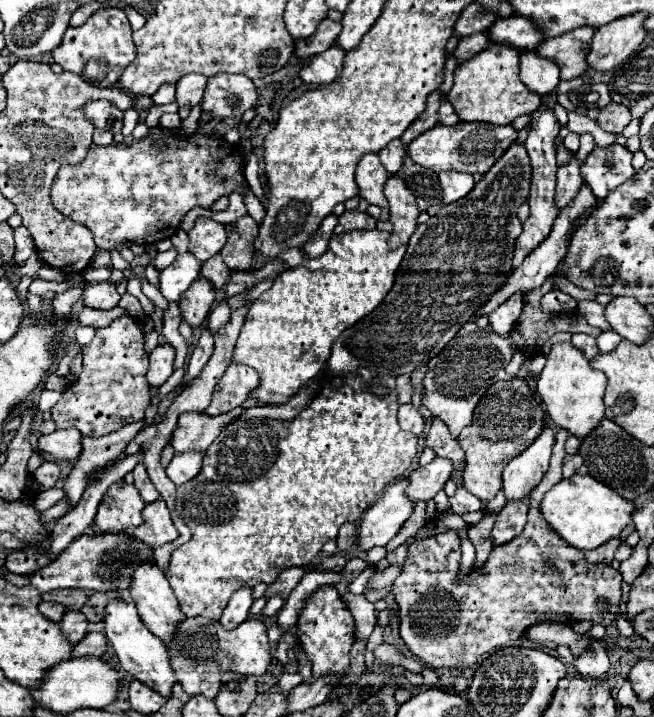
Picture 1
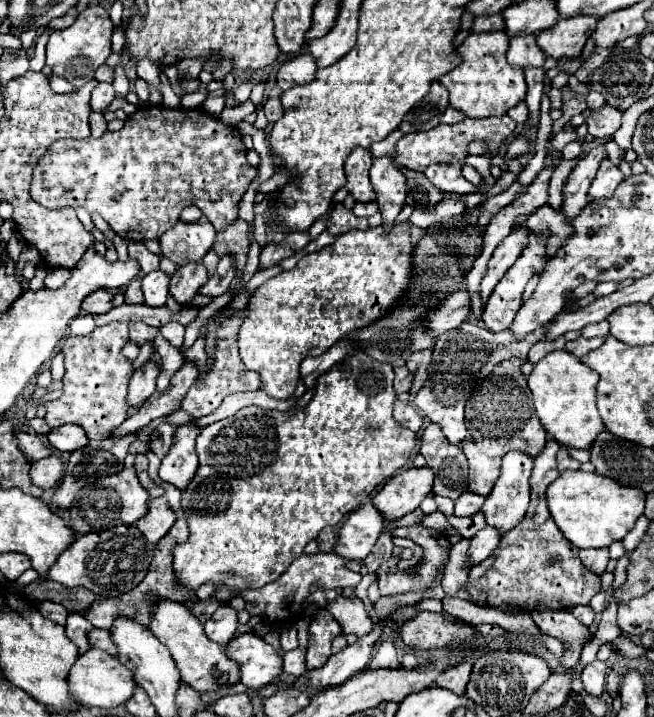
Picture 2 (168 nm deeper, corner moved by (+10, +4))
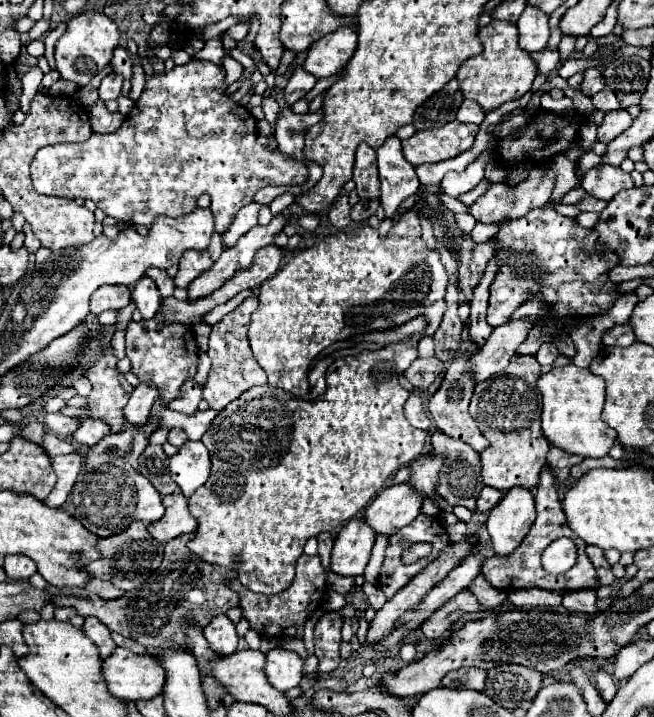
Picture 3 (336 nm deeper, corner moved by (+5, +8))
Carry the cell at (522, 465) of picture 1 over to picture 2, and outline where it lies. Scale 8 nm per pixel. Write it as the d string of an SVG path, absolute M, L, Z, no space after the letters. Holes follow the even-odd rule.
M508 452L502 458L502 468L500 468L500 476L492 488L492 492L486 496L486 504L482 506L482 512L486 516L486 524L494 526L500 530L500 534L512 530L526 514L528 508L528 500L530 500L530 474L532 474L532 466L534 466L534 458L526 456L524 452Z

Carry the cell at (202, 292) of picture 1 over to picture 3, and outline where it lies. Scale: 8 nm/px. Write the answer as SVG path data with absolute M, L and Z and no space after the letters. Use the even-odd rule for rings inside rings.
M187 250L181 260L179 260L179 272L175 276L175 286L177 288L187 288L199 274L203 274L207 268L211 268L213 260L209 258L209 252L197 252L197 250Z

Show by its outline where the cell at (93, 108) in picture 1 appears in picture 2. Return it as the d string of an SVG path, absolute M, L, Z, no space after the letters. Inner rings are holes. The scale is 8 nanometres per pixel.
M100 82L100 84L94 88L94 92L92 92L90 108L92 108L92 112L104 112L104 110L110 106L112 100L114 100L114 88L112 88L112 84Z

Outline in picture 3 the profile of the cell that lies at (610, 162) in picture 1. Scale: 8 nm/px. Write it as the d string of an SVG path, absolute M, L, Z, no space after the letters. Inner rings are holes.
M599 164L585 174L581 186L585 188L585 192L589 196L609 202L617 192L621 192L625 188L631 188L633 178L631 178L631 174L623 172L619 166Z

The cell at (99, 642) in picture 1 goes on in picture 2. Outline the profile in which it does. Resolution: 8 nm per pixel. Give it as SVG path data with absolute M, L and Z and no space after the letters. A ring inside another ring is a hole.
M92 628L92 630L88 632L88 640L90 640L90 646L92 646L92 648L100 648L100 650L106 650L108 654L114 654L114 656L116 656L116 646L112 644L108 630Z

